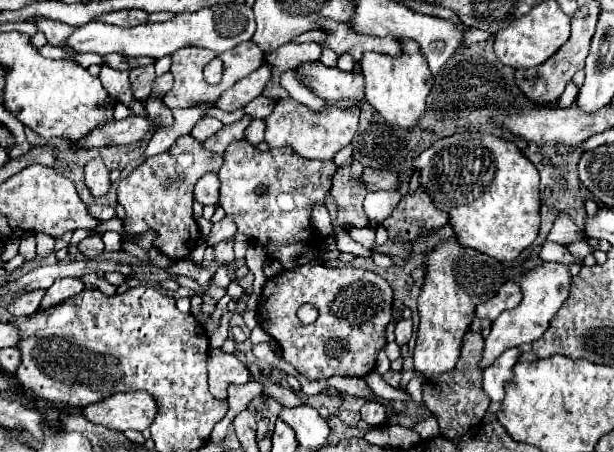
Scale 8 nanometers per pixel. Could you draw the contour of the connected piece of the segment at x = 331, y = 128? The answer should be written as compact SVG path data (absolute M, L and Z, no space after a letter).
M291 97L277 99L273 113L265 119L265 125L267 125L265 143L269 145L269 149L291 145L301 157L333 161L337 151L341 151L351 143L357 131L357 119L359 119L359 107L325 105L321 111L313 111Z

